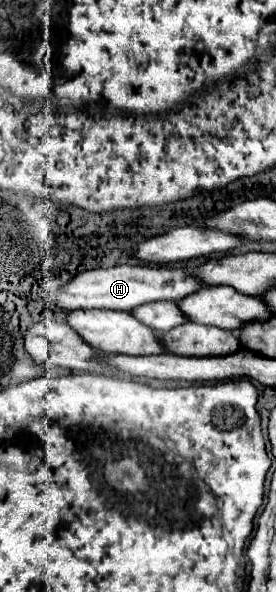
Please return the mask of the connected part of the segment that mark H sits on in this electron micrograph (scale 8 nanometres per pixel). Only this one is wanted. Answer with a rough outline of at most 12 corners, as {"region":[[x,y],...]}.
{"region":[[182,268],[84,270],[44,294],[56,308],[134,310],[202,284]]}

